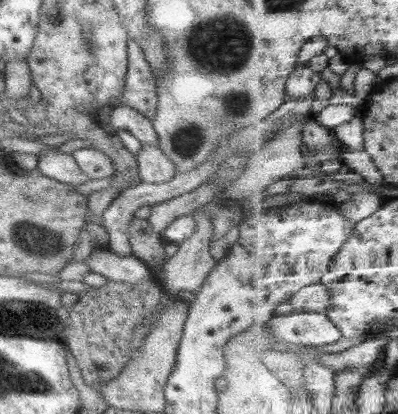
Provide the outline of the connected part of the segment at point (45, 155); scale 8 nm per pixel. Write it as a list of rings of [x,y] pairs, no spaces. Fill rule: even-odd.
[[[52,148],[38,155],[36,169],[46,178],[71,186],[79,186],[91,180],[79,170],[69,154],[62,154],[56,148]]]

